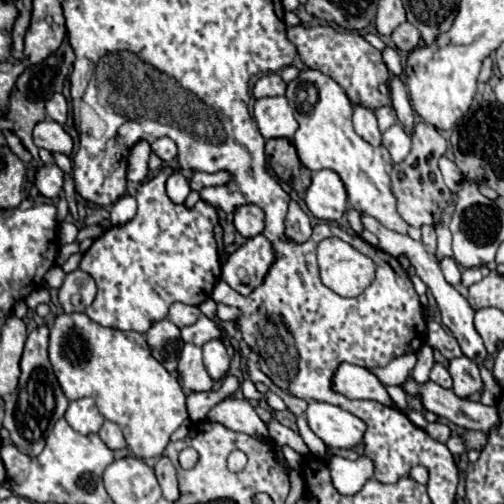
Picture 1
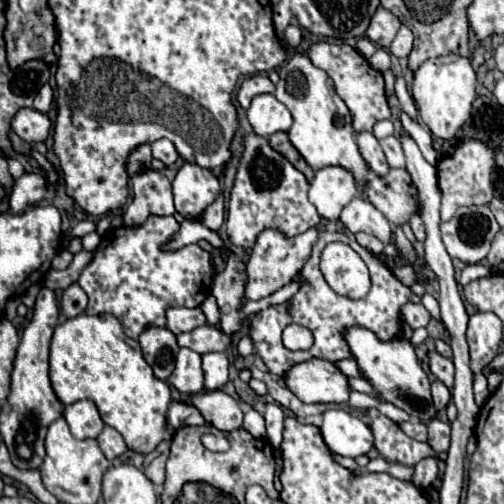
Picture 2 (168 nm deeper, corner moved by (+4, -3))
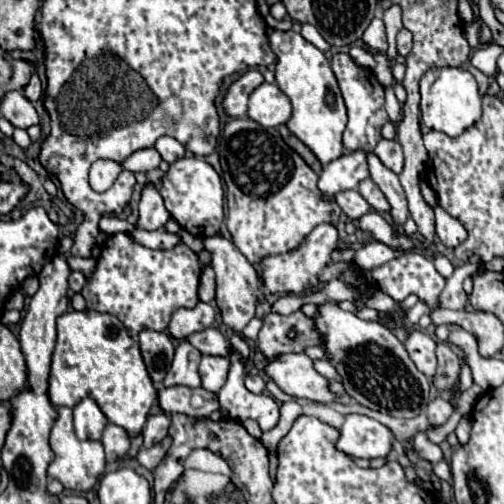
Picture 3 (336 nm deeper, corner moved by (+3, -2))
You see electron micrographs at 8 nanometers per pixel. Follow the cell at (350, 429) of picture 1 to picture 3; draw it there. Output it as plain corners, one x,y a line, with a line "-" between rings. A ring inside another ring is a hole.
353,413
345,417
335,447
349,457
375,459
387,457
387,453
391,451
391,439
393,433
385,425
367,415

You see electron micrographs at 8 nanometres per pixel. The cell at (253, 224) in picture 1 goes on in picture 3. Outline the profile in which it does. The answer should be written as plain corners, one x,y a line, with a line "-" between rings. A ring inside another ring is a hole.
233,119
233,121
229,121
229,123
225,125
225,129
221,131
217,149
219,149
219,155
221,155
223,179
225,179
225,185
227,185
227,205
229,205
229,211
227,211
227,221
225,221
225,223
227,223
227,229
229,229
229,233
231,233
231,237
233,237
233,243
237,245
237,249
239,249
253,265
259,265
259,261
261,261
265,255
277,255
277,253
285,253
285,251
295,249
295,247
305,239
305,235
309,235
309,233
311,233
317,225
321,225
321,223
337,225
339,215
341,215
341,209
337,207
337,203
333,203
333,201
323,201
323,199
321,199
321,195
319,195
319,191
317,191
317,179
319,179
317,173
315,173
293,149
289,149
289,147
285,145
285,141
281,139
281,135
279,135
277,129
267,129
267,127
263,127
263,125
259,125
259,123
251,121
251,119

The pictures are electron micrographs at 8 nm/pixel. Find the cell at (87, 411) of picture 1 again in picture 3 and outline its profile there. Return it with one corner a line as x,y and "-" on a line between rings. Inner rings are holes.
85,397
73,407
73,423
79,439
101,439
101,433
109,419
101,413
99,405
93,399

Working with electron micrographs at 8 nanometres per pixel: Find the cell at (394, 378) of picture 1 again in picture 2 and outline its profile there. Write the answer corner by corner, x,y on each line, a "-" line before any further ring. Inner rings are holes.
346,358
346,360
338,360
338,362
334,362
334,366
342,372
342,374
346,374
346,376
360,376
360,370
356,368
356,362
354,360
350,360
350,358

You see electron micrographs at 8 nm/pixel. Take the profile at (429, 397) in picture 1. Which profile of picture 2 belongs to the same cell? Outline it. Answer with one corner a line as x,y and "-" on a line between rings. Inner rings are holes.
362,326
346,328
344,340
348,342
350,354
354,356
362,378
372,384
376,398
390,402
396,408
402,408
404,412
418,418
420,422
436,416
432,396
430,396
428,374
422,370
422,366
414,354
414,348
408,340
402,340
402,338
380,340
372,330
362,328

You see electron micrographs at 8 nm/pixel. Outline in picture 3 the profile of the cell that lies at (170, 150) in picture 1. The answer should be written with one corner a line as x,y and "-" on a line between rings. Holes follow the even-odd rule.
163,135
163,137
157,139
155,149
163,157
163,161
167,161
167,163
175,163
177,159
181,159
185,155
185,147
177,139
167,137
167,135

